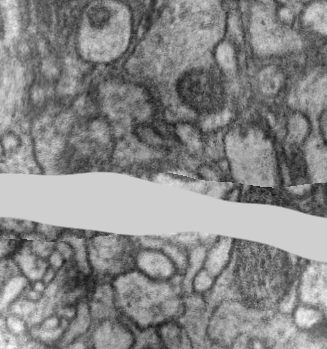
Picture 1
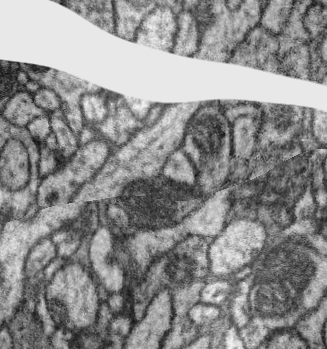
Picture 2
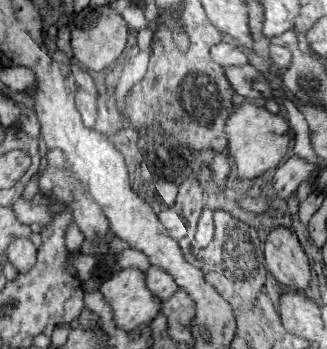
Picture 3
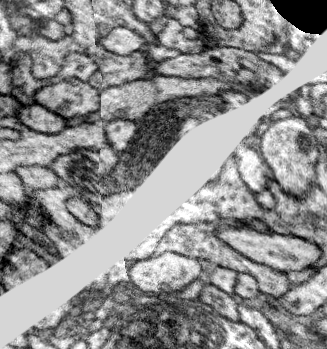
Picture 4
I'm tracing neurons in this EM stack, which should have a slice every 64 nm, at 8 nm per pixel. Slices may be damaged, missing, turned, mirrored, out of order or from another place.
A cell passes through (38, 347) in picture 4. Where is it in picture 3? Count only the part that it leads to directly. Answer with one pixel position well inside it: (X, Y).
(318, 229)

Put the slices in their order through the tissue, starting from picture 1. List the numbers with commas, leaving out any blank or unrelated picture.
1, 3, 2, 4

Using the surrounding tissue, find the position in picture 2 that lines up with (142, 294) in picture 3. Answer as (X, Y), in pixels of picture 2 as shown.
(170, 39)

